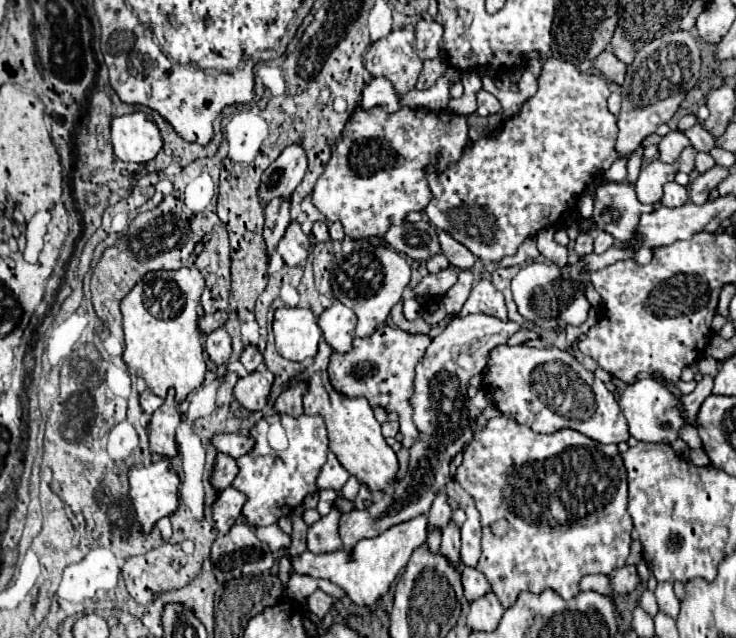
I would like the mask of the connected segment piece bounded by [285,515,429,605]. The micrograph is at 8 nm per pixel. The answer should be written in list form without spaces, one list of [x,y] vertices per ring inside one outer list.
[[[419,515],[397,527],[391,527],[389,531],[373,539],[363,539],[361,543],[357,543],[357,547],[353,549],[353,561],[345,555],[345,551],[335,551],[335,553],[325,553],[325,555],[313,555],[311,551],[305,551],[301,555],[289,555],[285,551],[285,555],[291,561],[293,573],[305,573],[311,577],[329,579],[331,583],[339,585],[351,597],[353,603],[373,605],[381,595],[389,591],[391,583],[405,569],[413,549],[423,545],[427,541],[427,535],[429,535],[427,515]]]

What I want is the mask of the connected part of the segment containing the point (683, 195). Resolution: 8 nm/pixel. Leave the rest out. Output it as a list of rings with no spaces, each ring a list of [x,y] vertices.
[[[667,183],[665,187],[663,187],[663,199],[661,199],[661,203],[665,205],[665,207],[681,207],[681,205],[685,205],[689,201],[689,195],[687,195],[687,187],[683,187],[683,185],[679,185],[679,183]]]

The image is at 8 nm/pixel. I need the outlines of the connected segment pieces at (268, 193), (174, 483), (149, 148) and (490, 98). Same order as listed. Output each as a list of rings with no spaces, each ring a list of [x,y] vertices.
[[[297,141],[289,145],[265,171],[259,185],[259,195],[265,203],[273,197],[291,197],[307,171],[307,155]]]
[[[161,459],[157,463],[151,465],[135,465],[129,469],[129,495],[137,513],[137,519],[143,525],[143,533],[151,533],[151,529],[155,527],[155,523],[161,517],[171,515],[177,507],[179,507],[179,475],[175,473],[173,465],[169,463],[169,459]]]
[[[145,111],[115,117],[111,121],[115,155],[125,163],[149,163],[163,147],[161,133]]]
[[[481,91],[481,95],[477,97],[477,113],[479,115],[493,115],[497,111],[501,111],[501,103],[497,101],[495,95],[487,93],[487,91]]]

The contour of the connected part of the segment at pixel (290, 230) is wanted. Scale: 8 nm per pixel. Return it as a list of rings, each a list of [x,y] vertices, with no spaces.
[[[293,221],[293,223],[287,227],[283,239],[279,241],[277,253],[283,257],[283,261],[285,261],[289,267],[297,267],[297,265],[303,265],[303,263],[305,263],[305,259],[307,259],[307,255],[309,255],[309,247],[311,247],[309,237],[301,231],[299,223]]]

